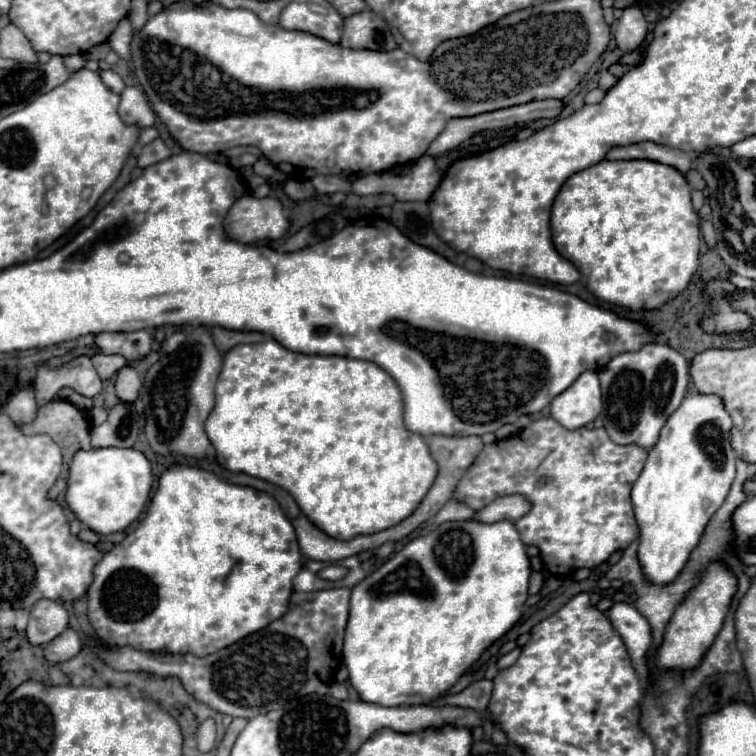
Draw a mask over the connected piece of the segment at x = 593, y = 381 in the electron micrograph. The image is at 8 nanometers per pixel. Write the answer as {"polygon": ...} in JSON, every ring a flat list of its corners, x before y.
{"polygon":[[586,370,550,404,550,416,568,430,582,428,602,412,602,390,596,372]]}

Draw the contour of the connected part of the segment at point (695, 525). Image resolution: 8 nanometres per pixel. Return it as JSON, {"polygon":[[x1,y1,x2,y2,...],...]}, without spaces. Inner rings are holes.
{"polygon":[[692,392,682,400,682,406,668,418,666,426,662,428,658,444,648,452,644,470,632,488,632,504,640,528,638,562,642,566,642,574,648,584,664,586,672,584,678,578,678,574,690,560,692,550,700,544,706,524,710,522,714,512,722,506,736,474,736,452,732,450,728,438,730,428,732,420,726,414,720,398]]}

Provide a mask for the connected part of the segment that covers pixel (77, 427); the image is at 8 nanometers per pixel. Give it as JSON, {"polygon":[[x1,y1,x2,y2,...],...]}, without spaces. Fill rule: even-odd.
{"polygon":[[52,400,48,402,46,406,42,406,38,410,38,418,28,424,28,426,20,426,20,430,28,436,32,434,48,434,50,438,54,438,54,442,58,442,58,446,62,448,64,452,64,462,66,462,66,470,68,470,68,464,72,462,72,456,78,452,78,450,90,450,90,420,86,420,84,412,74,406,72,402,68,400]]}

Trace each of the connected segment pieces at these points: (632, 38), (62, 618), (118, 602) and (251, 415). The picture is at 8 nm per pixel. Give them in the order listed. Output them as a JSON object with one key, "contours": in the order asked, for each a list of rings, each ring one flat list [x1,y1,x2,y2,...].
{"contours":[[[634,6,626,8,622,18,616,22,616,32,614,32,616,46,624,54,632,52,632,50,640,48,646,34,648,34,648,22,646,22,644,14]],[[42,600,30,610,30,622,26,628,28,642,32,646,46,646,68,628,68,612,60,602]],[[172,466,168,468,160,480,158,490,150,502,150,508,146,512,146,518,138,524,134,532,130,532,120,544,116,544,110,552,104,554,100,564,94,568,94,582,88,590,88,618,96,632,96,636,110,646,116,648,136,648,144,652,168,652,168,654,194,654,194,656,210,656,226,646,232,646,234,642,266,628,270,622,282,618,288,612,290,596,292,596,292,580,302,570,302,552,296,542,294,528,290,520,284,516,280,504,274,496,254,490,250,486,236,486,230,484,218,476,214,476,208,470,194,468,194,466]],[[272,338,260,344,238,344,224,358,224,366,216,384,216,396,218,396,218,404,214,406,210,418,206,420,206,432,216,450,218,462,230,472,242,472,254,478,262,478,288,490,298,502,300,510,308,516,308,520,312,520,314,526,318,526,322,532,326,532,332,538,350,540,360,534,376,534,400,524,404,518,408,518,416,510,416,506,422,502,422,498,426,496,426,492,436,480,438,464,434,462,424,438,420,434,408,432,402,422,402,394,394,378,390,378,390,374,386,374,374,362,352,360,344,356,318,356,318,354,306,356,306,354,286,350]]]}

